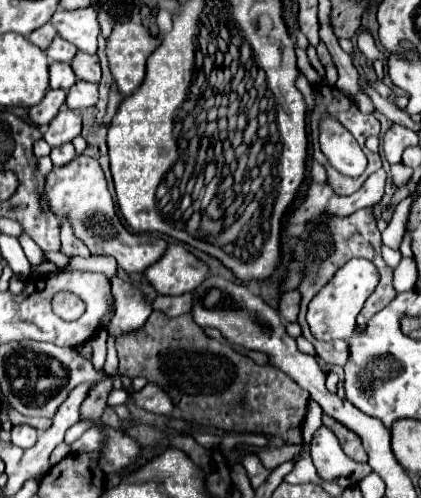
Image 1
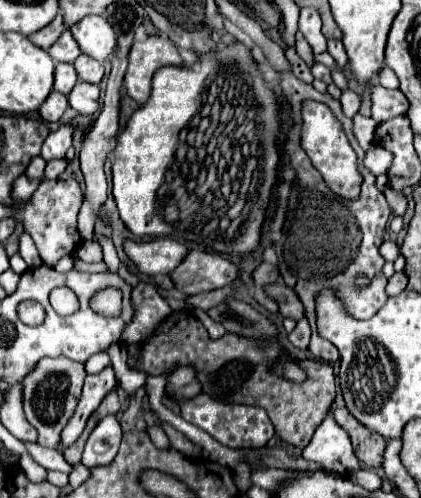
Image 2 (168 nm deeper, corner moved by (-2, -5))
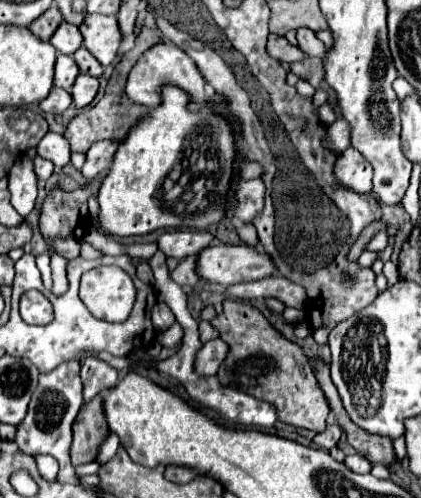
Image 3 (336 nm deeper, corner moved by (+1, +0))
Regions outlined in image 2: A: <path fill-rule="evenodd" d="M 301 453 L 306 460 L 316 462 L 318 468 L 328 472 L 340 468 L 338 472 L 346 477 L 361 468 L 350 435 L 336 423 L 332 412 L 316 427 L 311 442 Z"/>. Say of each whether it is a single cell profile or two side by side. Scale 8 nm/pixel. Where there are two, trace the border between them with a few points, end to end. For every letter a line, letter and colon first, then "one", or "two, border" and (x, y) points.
A: one

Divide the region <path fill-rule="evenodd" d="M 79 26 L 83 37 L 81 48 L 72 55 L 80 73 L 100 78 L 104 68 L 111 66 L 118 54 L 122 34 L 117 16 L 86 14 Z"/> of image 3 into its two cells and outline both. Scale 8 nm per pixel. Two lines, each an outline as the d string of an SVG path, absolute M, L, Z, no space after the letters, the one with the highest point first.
M86 14L79 26L84 46L104 68L111 66L118 54L122 34L117 16Z
M84 46L77 49L72 56L77 66L79 66L80 73L86 73L95 78L102 77L104 73L103 65Z

